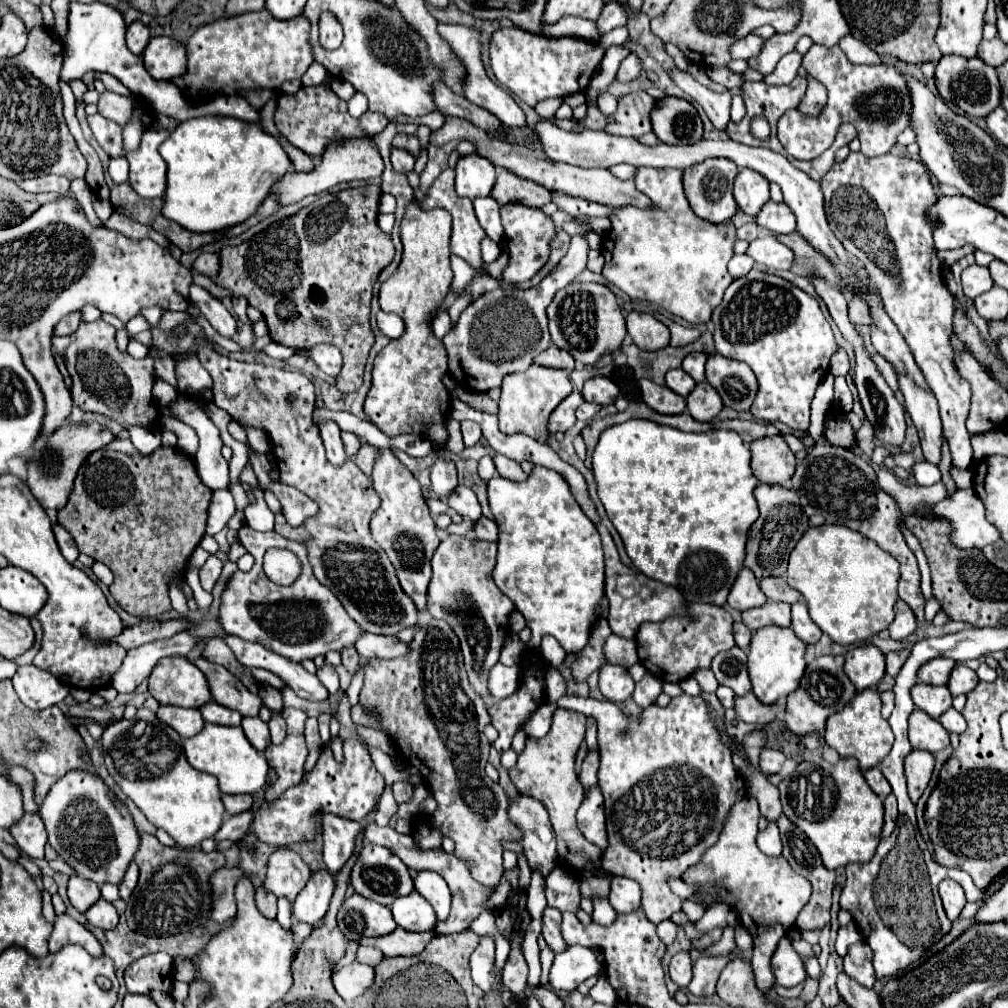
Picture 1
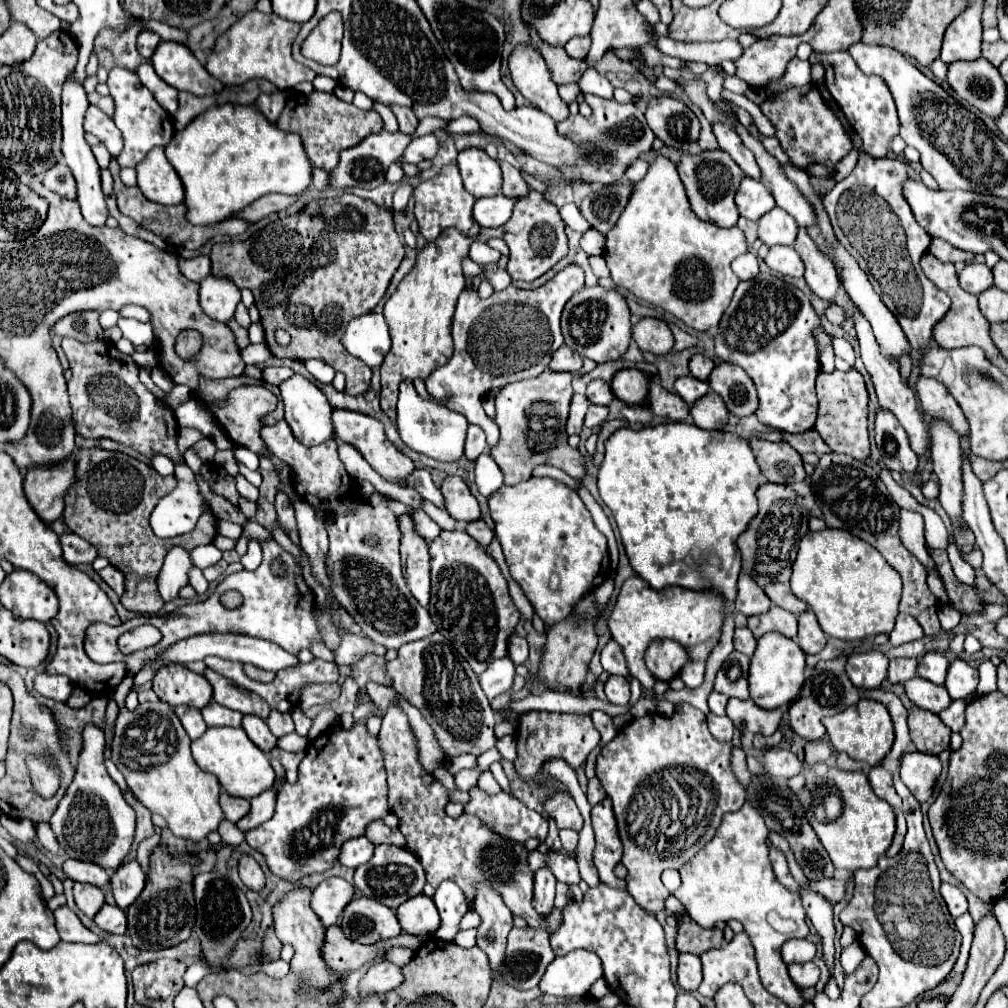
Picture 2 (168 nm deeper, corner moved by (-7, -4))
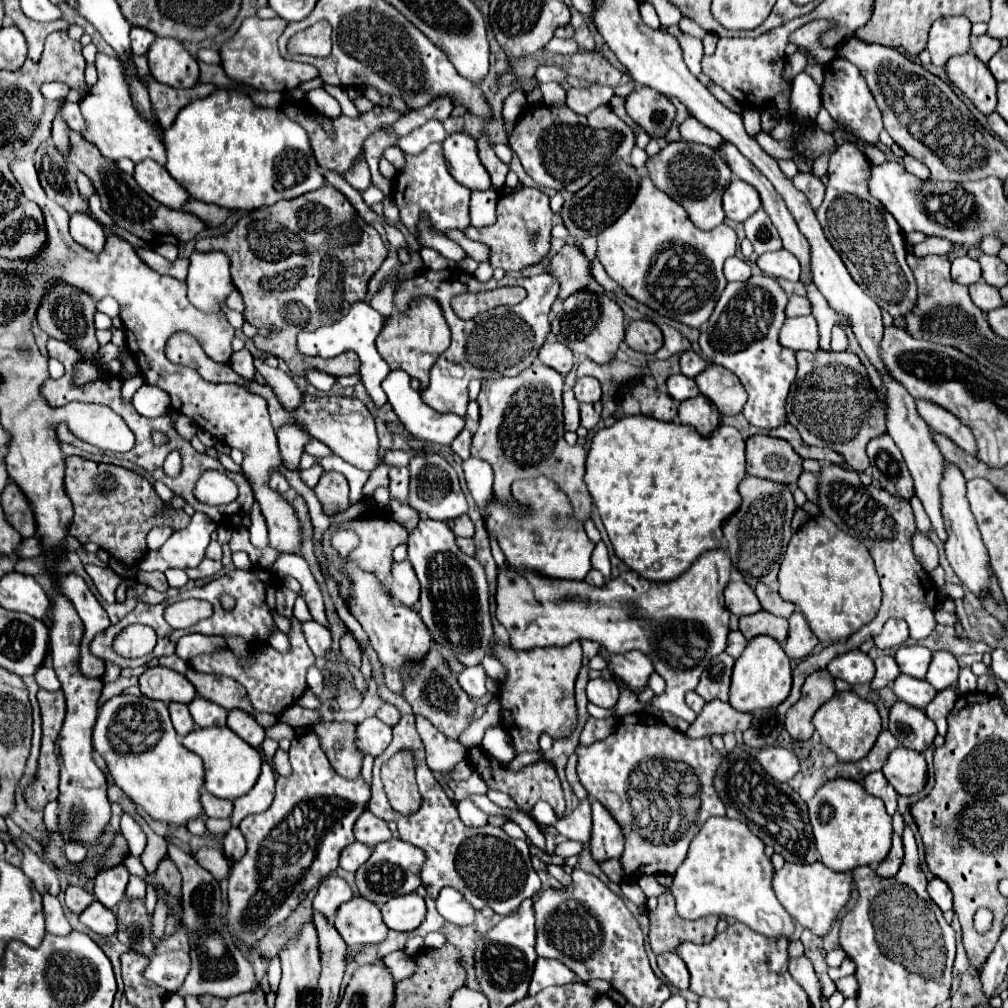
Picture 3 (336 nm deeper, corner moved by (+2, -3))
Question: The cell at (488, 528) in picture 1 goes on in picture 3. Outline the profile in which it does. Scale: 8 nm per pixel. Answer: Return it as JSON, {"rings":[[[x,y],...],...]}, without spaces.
{"rings":[[[461,515],[457,519],[451,519],[447,521],[447,525],[451,527],[451,531],[457,535],[457,537],[473,537],[475,529],[473,529],[473,521],[467,517],[467,515]]]}

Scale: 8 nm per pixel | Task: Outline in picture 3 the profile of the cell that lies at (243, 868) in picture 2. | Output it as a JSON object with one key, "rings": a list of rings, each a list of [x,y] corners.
{"rings":[[[231,827],[225,833],[223,849],[225,849],[225,855],[229,859],[241,859],[245,855],[245,837],[241,835],[241,831],[237,827]]]}

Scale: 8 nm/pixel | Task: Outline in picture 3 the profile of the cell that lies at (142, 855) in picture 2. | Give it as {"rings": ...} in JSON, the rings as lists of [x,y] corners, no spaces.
{"rings":[[[131,877],[125,889],[125,899],[143,899],[145,897],[145,881],[141,877]]]}

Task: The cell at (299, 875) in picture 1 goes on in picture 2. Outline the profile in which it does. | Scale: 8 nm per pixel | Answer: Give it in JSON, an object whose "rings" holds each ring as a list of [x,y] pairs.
{"rings":[[[294,888],[290,892],[286,892],[274,906],[272,906],[272,914],[274,914],[274,930],[276,936],[284,942],[284,944],[292,944],[296,954],[292,958],[292,972],[300,974],[308,986],[304,986],[304,994],[312,994],[316,990],[322,990],[330,984],[330,972],[326,968],[326,964],[320,958],[320,948],[324,942],[324,926],[322,922],[316,918],[314,910],[310,908],[310,896],[312,890],[310,888]]]}

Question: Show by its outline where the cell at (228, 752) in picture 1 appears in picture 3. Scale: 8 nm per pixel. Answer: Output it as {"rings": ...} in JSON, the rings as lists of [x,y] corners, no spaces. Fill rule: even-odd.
{"rings":[[[207,727],[207,729],[195,729],[189,735],[181,739],[181,743],[197,753],[203,759],[205,765],[205,789],[223,799],[237,799],[245,795],[257,781],[261,773],[261,753],[253,749],[249,743],[245,743],[241,737],[237,737],[229,727]],[[221,791],[239,791],[239,793],[221,793]]]}

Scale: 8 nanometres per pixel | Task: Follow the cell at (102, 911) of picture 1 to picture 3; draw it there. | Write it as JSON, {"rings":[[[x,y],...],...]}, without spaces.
{"rings":[[[93,901],[81,915],[81,923],[89,927],[91,931],[99,935],[113,935],[117,931],[117,919],[115,913],[107,907],[103,907],[99,901]]]}

